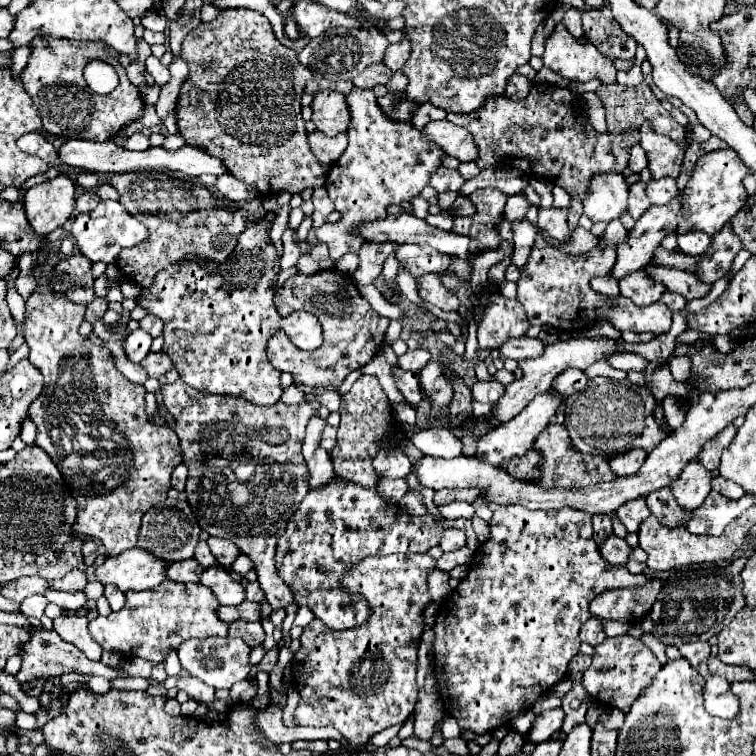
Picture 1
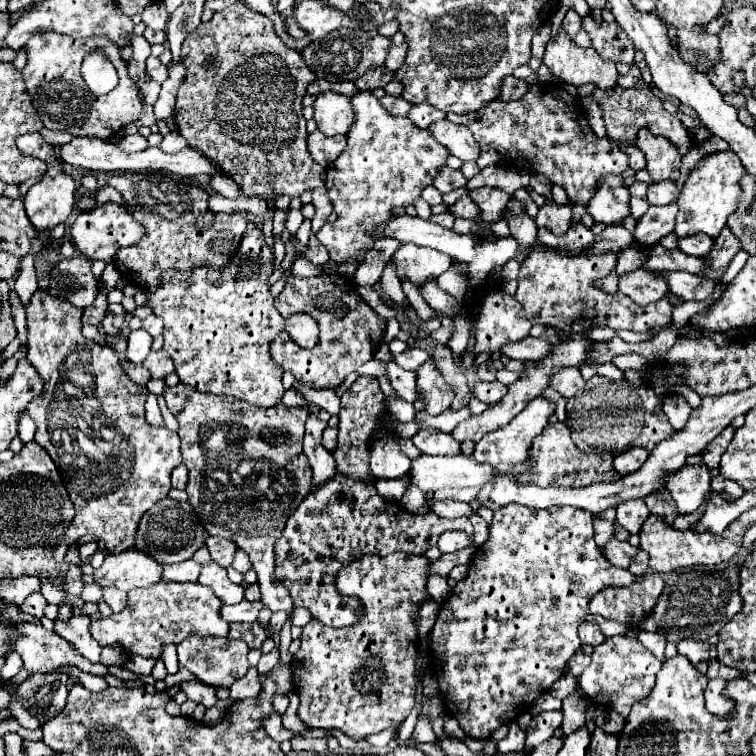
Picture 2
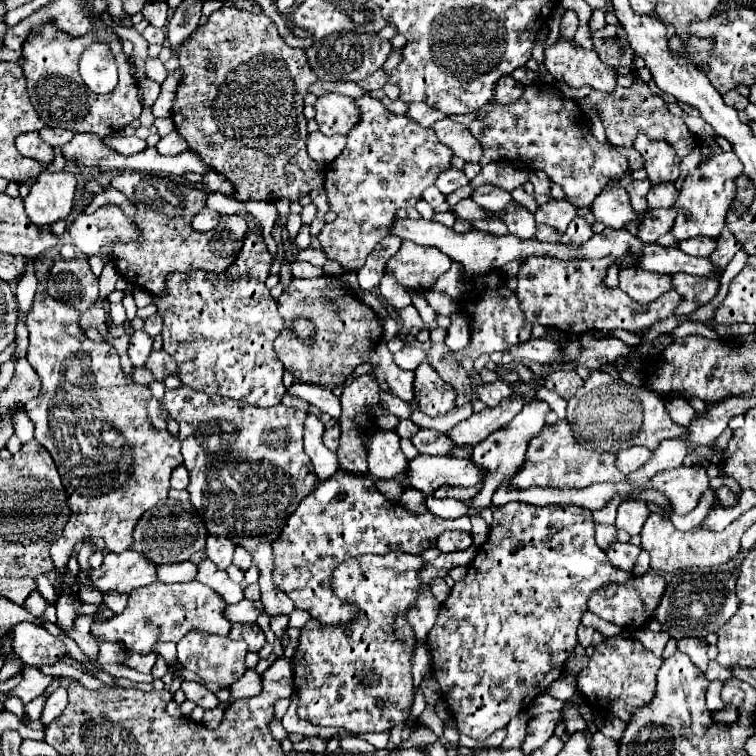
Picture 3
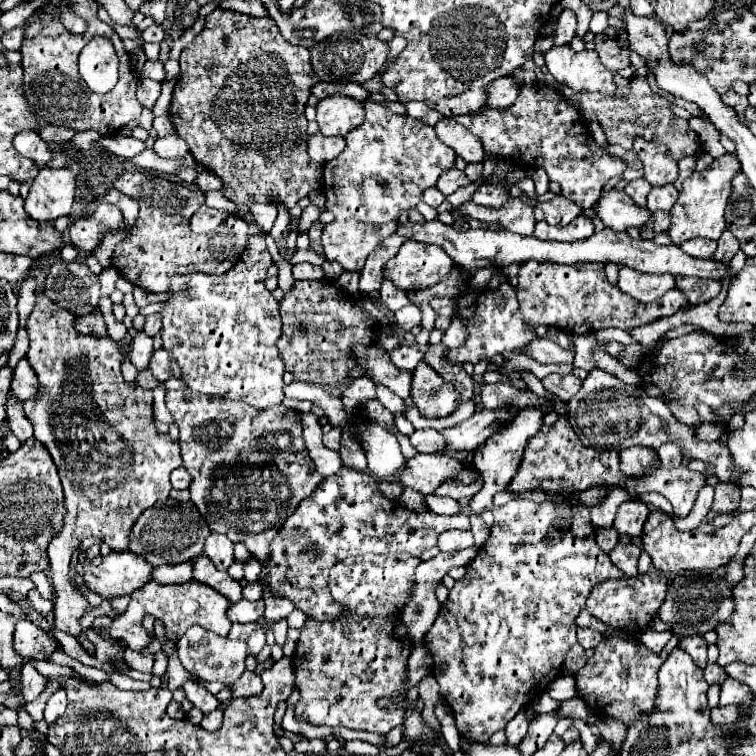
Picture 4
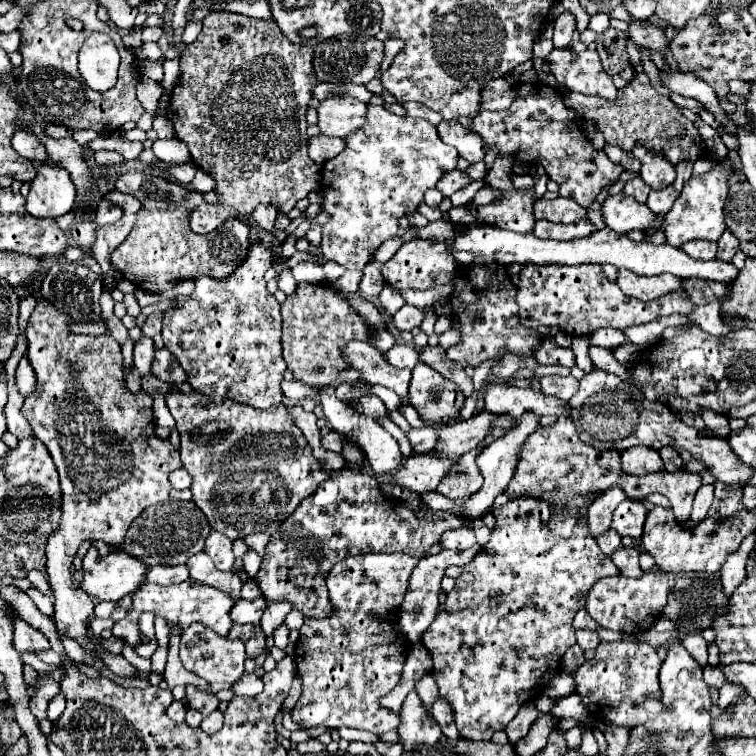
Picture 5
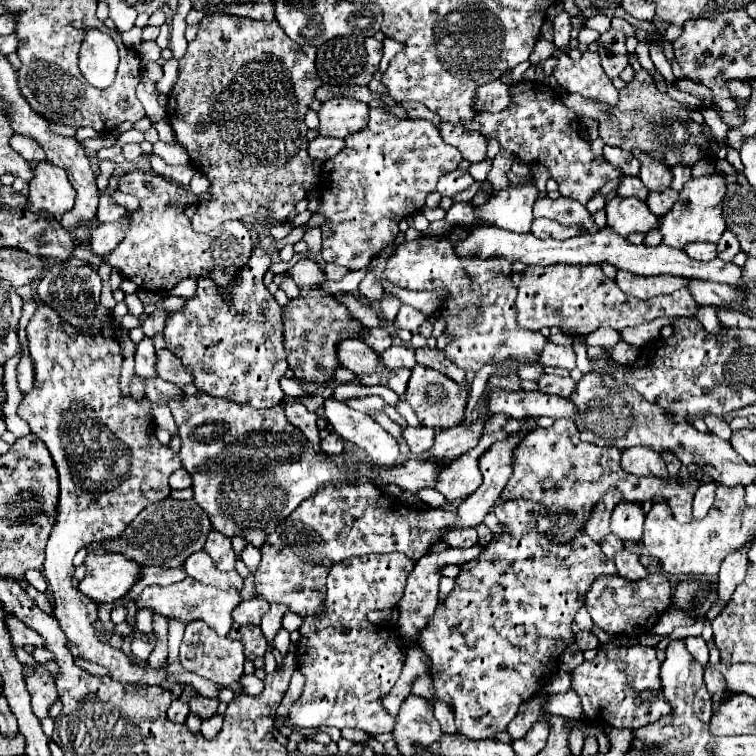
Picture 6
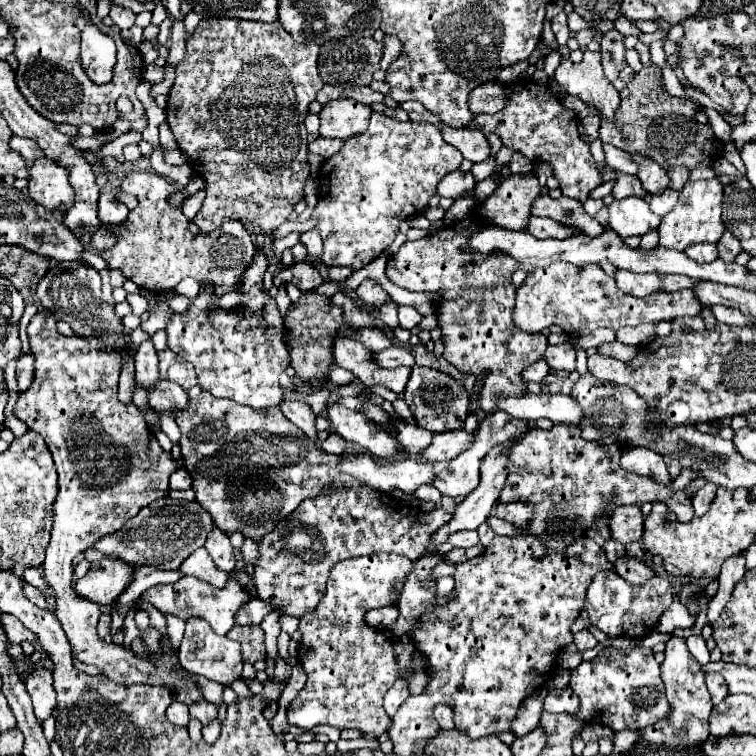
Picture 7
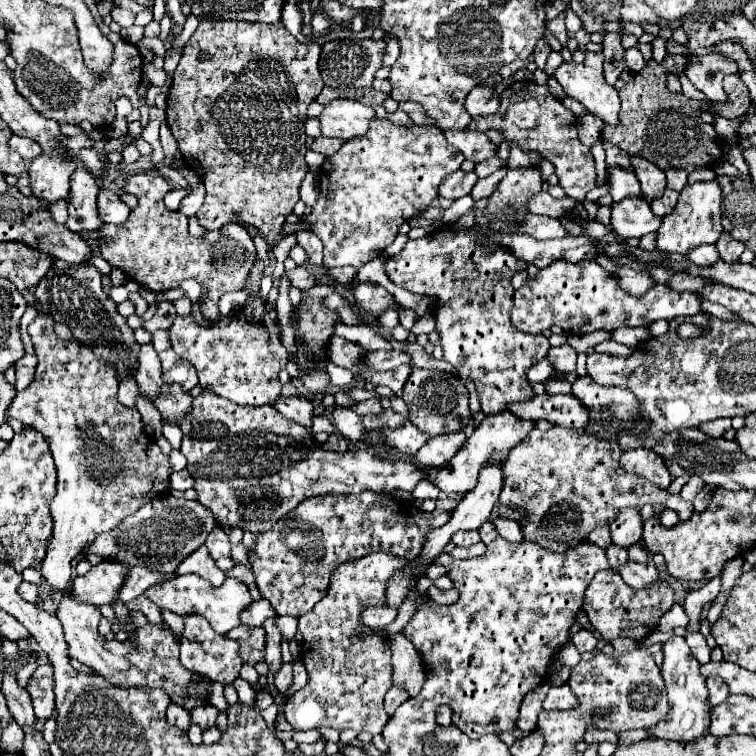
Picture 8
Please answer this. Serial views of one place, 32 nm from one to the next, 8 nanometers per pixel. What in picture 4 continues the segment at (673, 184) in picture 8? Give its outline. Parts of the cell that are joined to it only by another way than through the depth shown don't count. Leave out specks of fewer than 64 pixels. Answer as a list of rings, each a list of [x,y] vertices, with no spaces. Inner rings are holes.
[[[690,156],[690,158],[682,158],[680,162],[678,162],[678,168],[680,168],[680,176],[678,176],[678,180],[674,182],[674,186],[680,190],[682,188],[682,182],[692,174],[692,170],[694,170],[694,166],[696,166],[696,160],[698,160],[698,156]]]

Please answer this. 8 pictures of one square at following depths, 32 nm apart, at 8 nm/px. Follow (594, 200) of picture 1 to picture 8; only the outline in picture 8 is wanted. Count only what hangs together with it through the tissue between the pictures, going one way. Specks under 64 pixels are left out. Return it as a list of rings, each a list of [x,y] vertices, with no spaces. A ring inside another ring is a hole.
[[[624,198],[620,202],[612,202],[612,214],[610,214],[610,226],[620,238],[642,238],[644,234],[656,232],[660,228],[660,220],[652,210],[650,204],[642,198]]]

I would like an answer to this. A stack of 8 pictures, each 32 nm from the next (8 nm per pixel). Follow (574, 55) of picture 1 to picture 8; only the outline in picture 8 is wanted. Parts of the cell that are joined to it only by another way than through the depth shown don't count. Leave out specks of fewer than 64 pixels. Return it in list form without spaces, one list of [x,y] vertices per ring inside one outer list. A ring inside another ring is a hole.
[[[586,52],[582,64],[564,62],[556,68],[554,78],[564,92],[580,100],[590,114],[602,118],[608,124],[616,124],[620,112],[620,98],[614,86],[604,80],[600,52]]]

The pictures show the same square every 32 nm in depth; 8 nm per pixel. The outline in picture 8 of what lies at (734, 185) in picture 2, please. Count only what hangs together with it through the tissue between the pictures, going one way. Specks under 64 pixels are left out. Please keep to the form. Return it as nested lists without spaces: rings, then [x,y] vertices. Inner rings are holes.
[[[716,180],[684,186],[676,208],[662,218],[662,226],[658,228],[658,248],[666,252],[686,254],[688,248],[694,248],[696,244],[716,244],[716,240],[724,232],[720,224],[722,214],[720,204],[722,204],[722,188]]]

